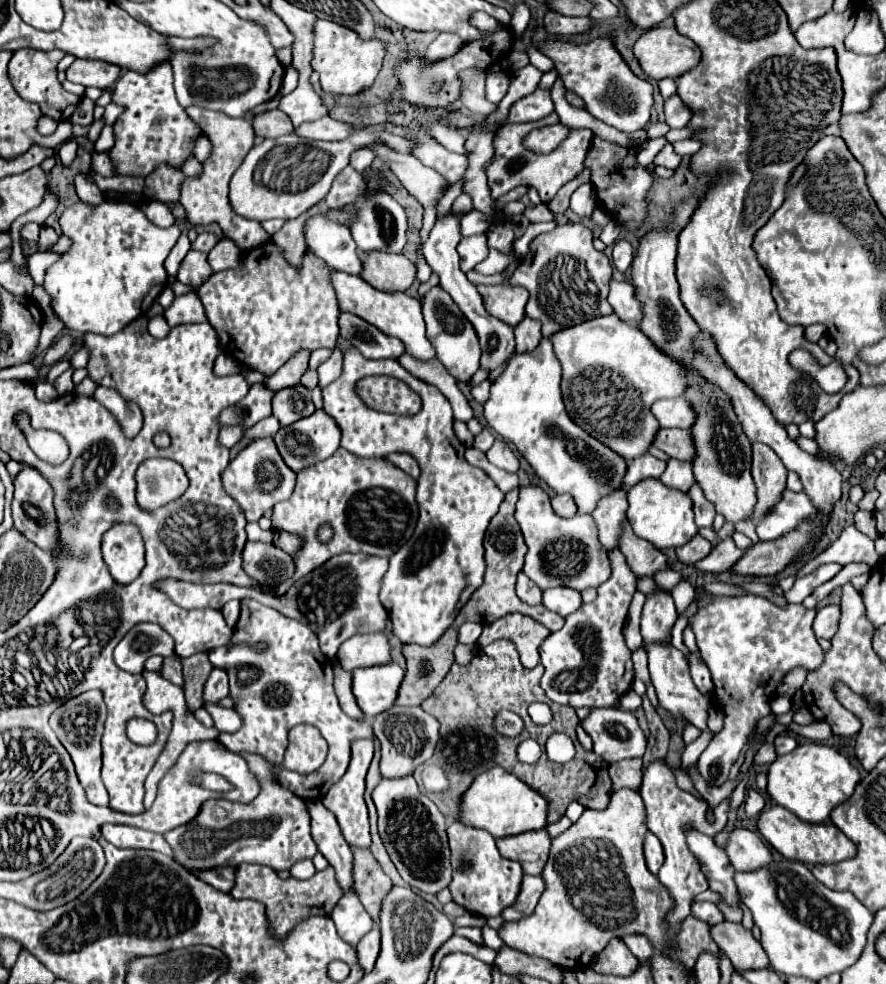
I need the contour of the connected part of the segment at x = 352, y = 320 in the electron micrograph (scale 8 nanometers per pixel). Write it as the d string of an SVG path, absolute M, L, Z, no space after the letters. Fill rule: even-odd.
M350 313L340 315L340 335L366 359L398 359L402 353L406 353L398 337L384 335L364 319Z

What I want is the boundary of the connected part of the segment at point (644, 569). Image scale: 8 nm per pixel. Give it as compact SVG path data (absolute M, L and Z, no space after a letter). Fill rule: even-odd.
M624 523L624 533L620 537L620 551L626 557L626 563L630 563L630 569L634 571L636 579L640 577L654 577L658 571L668 569L668 561L662 551L658 551L648 541L634 535L628 523Z

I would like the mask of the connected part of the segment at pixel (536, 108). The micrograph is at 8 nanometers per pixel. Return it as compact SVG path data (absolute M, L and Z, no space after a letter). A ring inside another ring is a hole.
M536 89L532 95L516 101L516 103L510 107L508 121L510 121L510 123L538 121L538 119L546 117L546 115L552 113L552 111L554 111L554 105L552 105L550 93Z

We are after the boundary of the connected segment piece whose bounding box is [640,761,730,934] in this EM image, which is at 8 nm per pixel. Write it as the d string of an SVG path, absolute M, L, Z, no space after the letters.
M654 761L644 771L644 779L642 779L642 787L640 787L640 797L642 797L644 809L646 809L646 827L648 827L650 833L654 833L658 837L658 841L662 843L664 855L666 855L666 861L664 861L660 873L658 873L658 879L670 891L672 899L676 901L676 907L668 915L668 923L670 923L670 934L677 934L680 931L682 921L690 915L692 897L708 889L706 877L700 871L700 865L698 865L696 857L690 853L690 849L688 849L688 845L684 841L682 827L684 825L692 825L698 831L714 837L716 833L721 832L725 828L728 822L730 797L715 808L715 822L708 823L706 815L704 815L706 813L706 803L696 799L694 795L682 791L676 785L670 767L666 763L660 763L660 761Z

